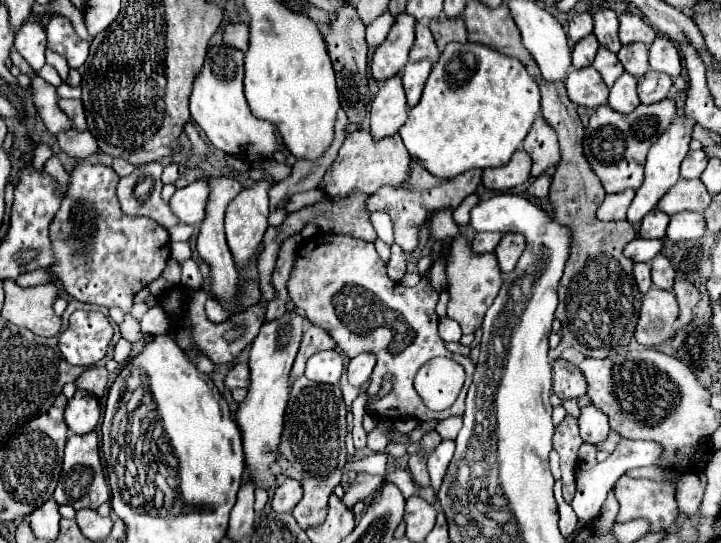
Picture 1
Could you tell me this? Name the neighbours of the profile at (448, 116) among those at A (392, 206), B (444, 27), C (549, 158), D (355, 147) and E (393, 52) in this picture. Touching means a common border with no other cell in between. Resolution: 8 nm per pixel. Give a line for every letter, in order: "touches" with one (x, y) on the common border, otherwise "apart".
A: touches (440, 177)
B: touches (451, 42)
C: touches (529, 130)
D: touches (404, 144)
E: apart

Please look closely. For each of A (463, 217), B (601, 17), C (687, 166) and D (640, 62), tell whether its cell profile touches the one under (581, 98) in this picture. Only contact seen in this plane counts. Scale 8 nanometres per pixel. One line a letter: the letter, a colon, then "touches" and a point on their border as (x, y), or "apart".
A: apart
B: apart
C: apart
D: apart

